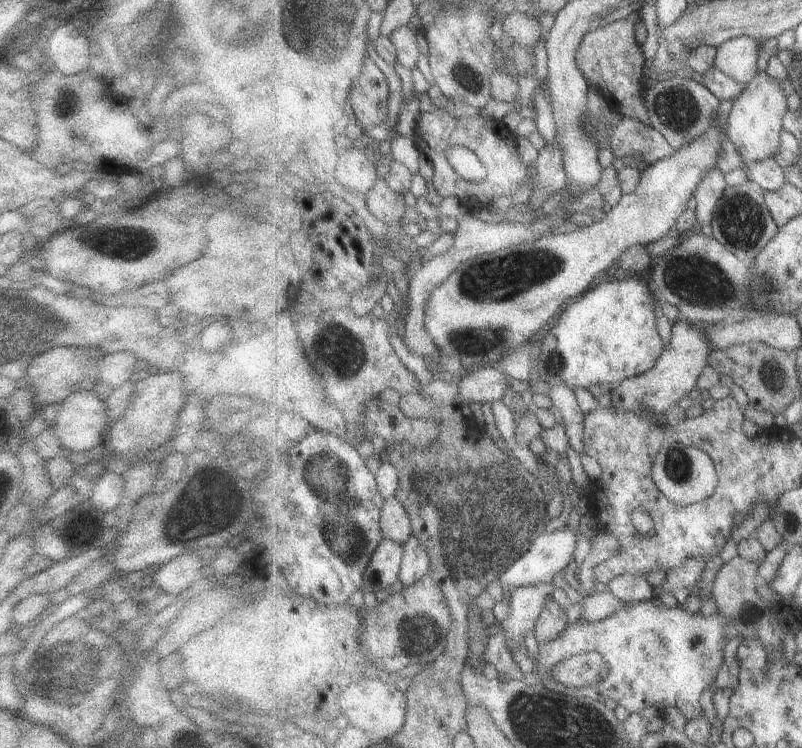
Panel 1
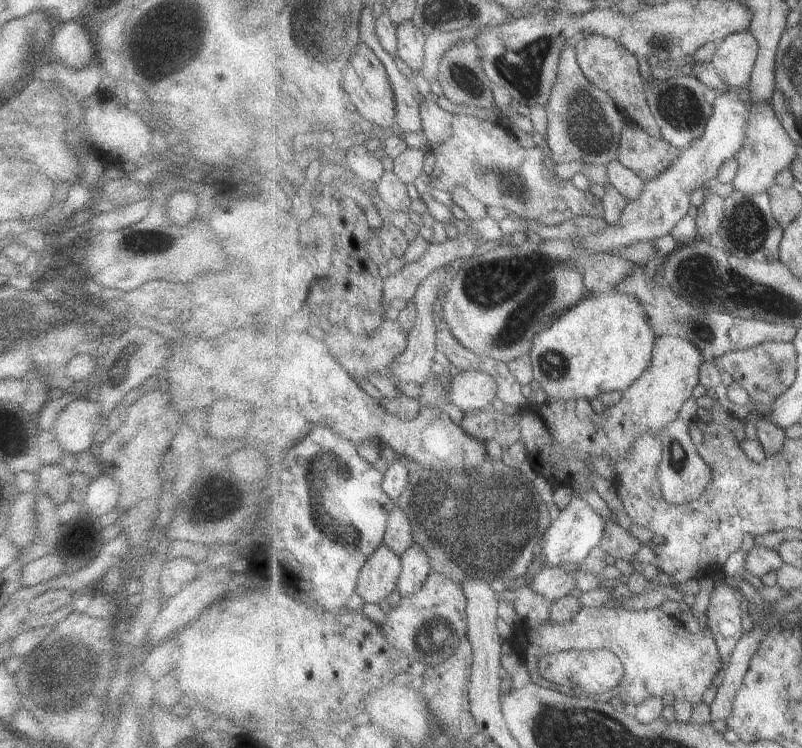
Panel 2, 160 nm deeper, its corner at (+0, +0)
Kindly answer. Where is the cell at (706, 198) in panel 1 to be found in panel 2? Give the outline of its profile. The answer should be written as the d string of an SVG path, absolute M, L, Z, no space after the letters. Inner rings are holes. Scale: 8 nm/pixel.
M708 191L705 204L698 208L696 225L700 238L719 233L726 217L726 199L718 194Z

